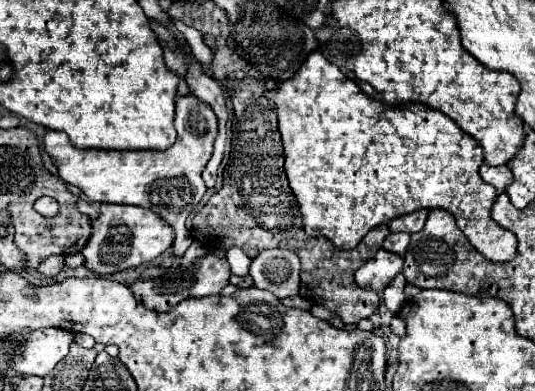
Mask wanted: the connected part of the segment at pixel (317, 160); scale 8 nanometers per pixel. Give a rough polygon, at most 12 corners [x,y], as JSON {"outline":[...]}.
{"outline":[[313,51],[267,97],[309,237],[447,209],[511,261],[483,147]]}

